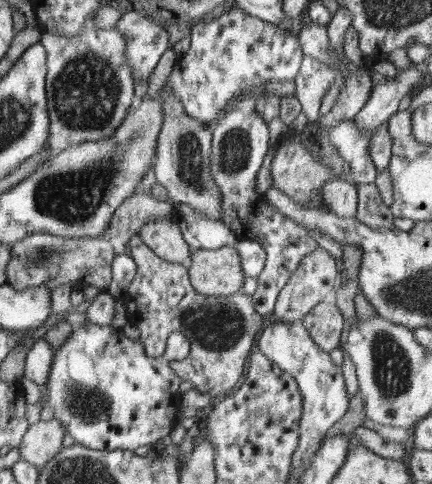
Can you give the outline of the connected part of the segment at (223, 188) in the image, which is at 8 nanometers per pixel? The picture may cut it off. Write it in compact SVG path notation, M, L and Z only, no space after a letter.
M256 108L250 111L225 113L214 127L211 149L211 174L219 185L223 204L220 221L235 233L238 239L258 242L266 251L263 271L257 277L257 288L251 300L261 316L273 316L280 290L287 284L299 263L316 250L316 240L308 228L294 222L270 205L264 195L257 194L257 175L268 153L268 124Z

